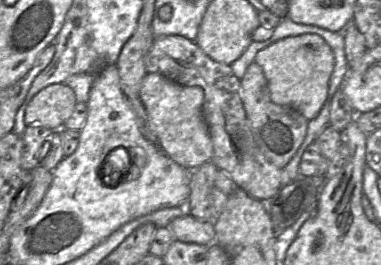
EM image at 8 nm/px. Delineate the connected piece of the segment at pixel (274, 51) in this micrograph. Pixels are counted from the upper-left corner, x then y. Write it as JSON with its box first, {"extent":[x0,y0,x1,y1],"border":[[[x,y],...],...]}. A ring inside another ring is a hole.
{"extent":[254,34,334,120],"border":[[[302,34],[280,39],[259,51],[254,62],[263,70],[273,103],[294,109],[307,120],[319,115],[334,69],[333,52],[320,36]]]}

